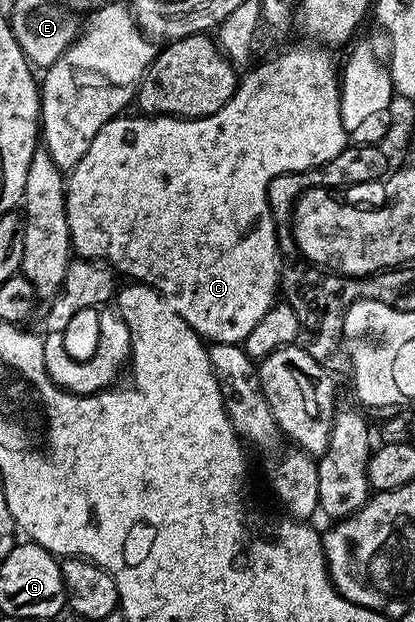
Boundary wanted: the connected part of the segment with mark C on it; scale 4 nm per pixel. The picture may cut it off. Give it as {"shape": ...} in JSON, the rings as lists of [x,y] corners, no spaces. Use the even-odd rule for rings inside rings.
{"shape":[[[302,44],[299,48],[290,48],[287,52],[279,51],[277,54],[271,55],[269,58],[263,59],[257,66],[251,67],[247,76],[243,75],[238,81],[238,88],[232,94],[232,98],[228,102],[224,102],[224,106],[220,106],[220,110],[216,110],[216,114],[208,114],[207,116],[195,116],[187,118],[184,116],[155,116],[153,114],[137,114],[138,116],[128,116],[129,114],[121,114],[110,120],[92,139],[92,144],[88,148],[88,152],[84,154],[78,165],[68,172],[66,182],[66,213],[68,214],[68,230],[70,231],[71,249],[81,259],[101,262],[109,266],[115,273],[123,272],[126,276],[131,276],[134,280],[139,280],[142,286],[146,288],[155,288],[161,296],[166,299],[172,306],[172,310],[176,310],[176,314],[180,314],[180,318],[184,318],[184,322],[188,322],[188,326],[192,326],[192,330],[196,335],[201,336],[203,341],[210,344],[242,344],[248,334],[252,334],[252,330],[259,324],[260,318],[264,318],[264,314],[268,314],[268,310],[272,310],[272,306],[279,299],[280,285],[282,283],[282,270],[284,267],[284,257],[282,250],[278,246],[278,230],[274,226],[274,215],[270,209],[268,202],[268,186],[272,182],[272,178],[280,178],[280,174],[288,174],[289,172],[311,172],[313,168],[323,168],[328,162],[332,162],[332,158],[336,158],[336,154],[340,154],[346,147],[348,141],[346,139],[346,131],[344,130],[344,122],[340,118],[340,68],[334,60],[329,56],[327,49],[322,46],[313,46]]]}

